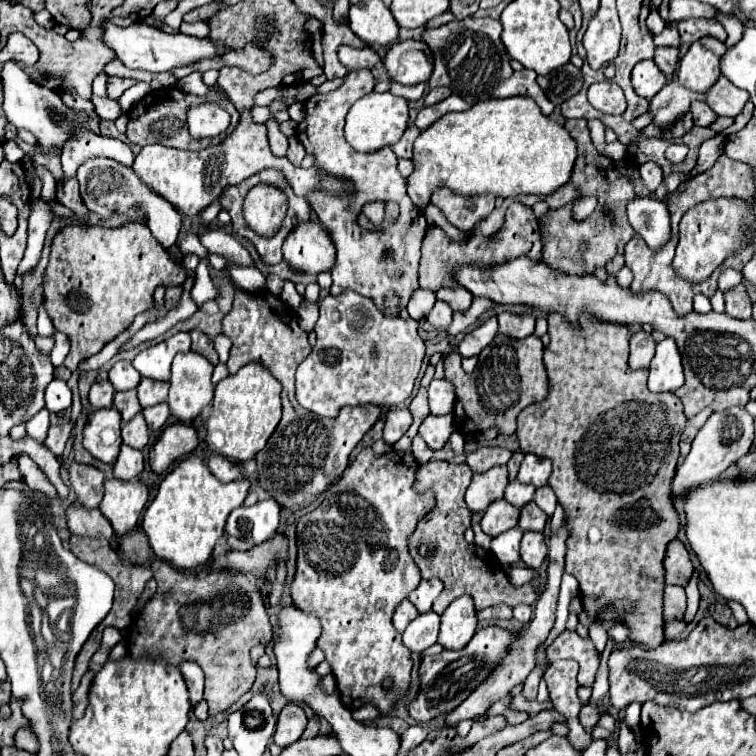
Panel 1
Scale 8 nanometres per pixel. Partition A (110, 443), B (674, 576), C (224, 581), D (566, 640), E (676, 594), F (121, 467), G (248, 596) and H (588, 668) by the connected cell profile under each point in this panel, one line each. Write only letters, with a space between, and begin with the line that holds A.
A
B
C G
D H
E
F

